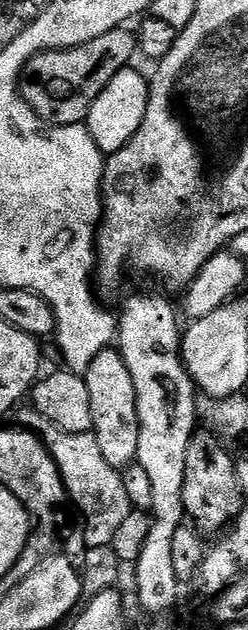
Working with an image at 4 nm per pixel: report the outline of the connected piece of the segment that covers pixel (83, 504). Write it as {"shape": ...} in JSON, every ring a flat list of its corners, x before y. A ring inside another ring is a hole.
{"shape":[[24,407,18,413,18,423,28,432,32,432,49,450,57,470,61,474,63,484,67,487,70,503,75,503,77,511,83,515,81,534,88,548,106,548,113,542,113,534,117,534,121,522,129,518,133,510,129,494,125,494,125,482,120,469,109,466,101,454,101,446,97,446,97,438,91,433,65,434,49,418,36,412,34,407]]}

